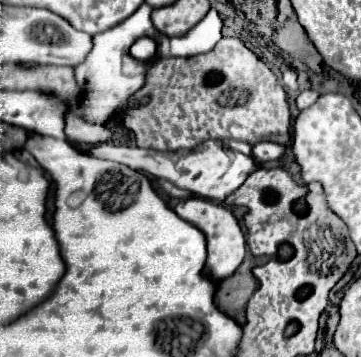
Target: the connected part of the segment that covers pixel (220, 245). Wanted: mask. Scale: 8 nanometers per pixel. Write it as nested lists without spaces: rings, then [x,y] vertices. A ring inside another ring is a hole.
[[[204,198],[182,200],[176,206],[176,214],[180,218],[188,220],[190,224],[194,224],[206,236],[206,248],[208,248],[206,270],[208,270],[210,278],[214,282],[220,282],[220,280],[232,276],[236,272],[236,268],[242,264],[244,254],[246,254],[246,240],[244,240],[244,234],[240,230],[240,224],[238,224],[236,216],[224,204],[218,204],[218,202],[212,202],[212,200],[204,200]]]

